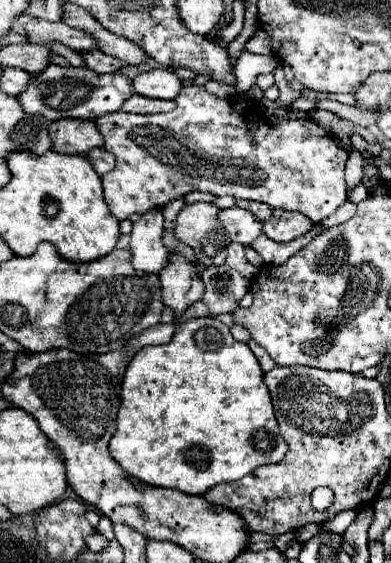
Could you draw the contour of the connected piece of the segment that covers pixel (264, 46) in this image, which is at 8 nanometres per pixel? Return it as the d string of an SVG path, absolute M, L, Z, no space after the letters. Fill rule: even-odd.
M255 31L253 37L245 43L245 49L249 53L259 53L259 55L271 55L271 41L267 39L265 31Z

